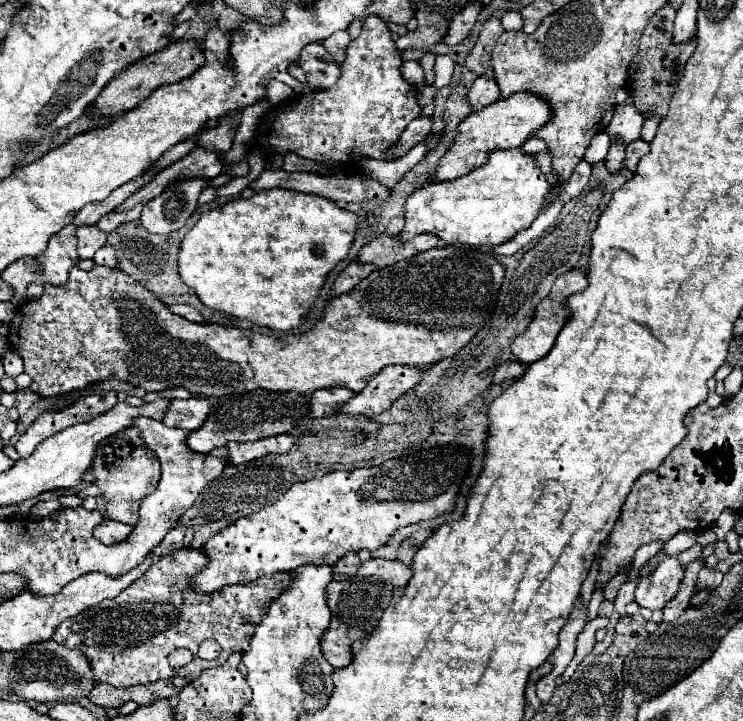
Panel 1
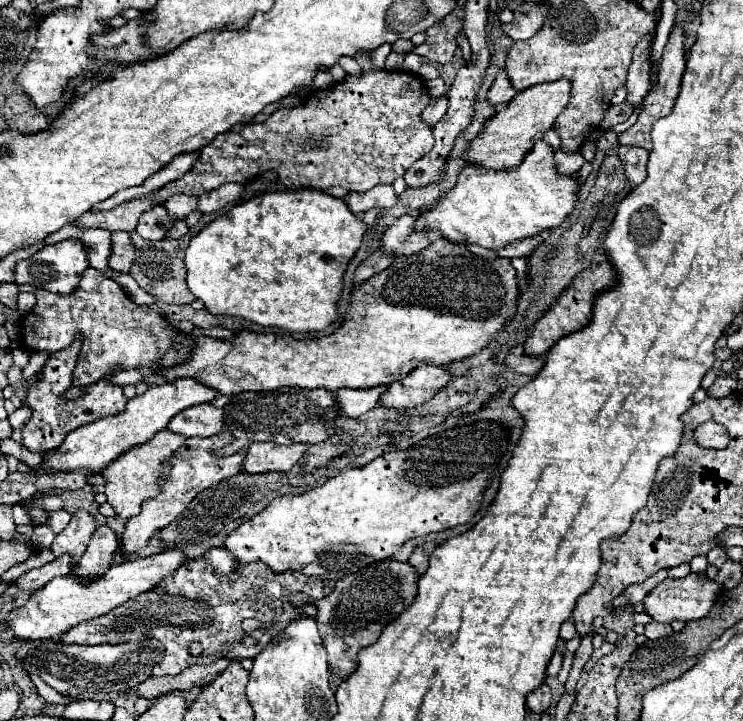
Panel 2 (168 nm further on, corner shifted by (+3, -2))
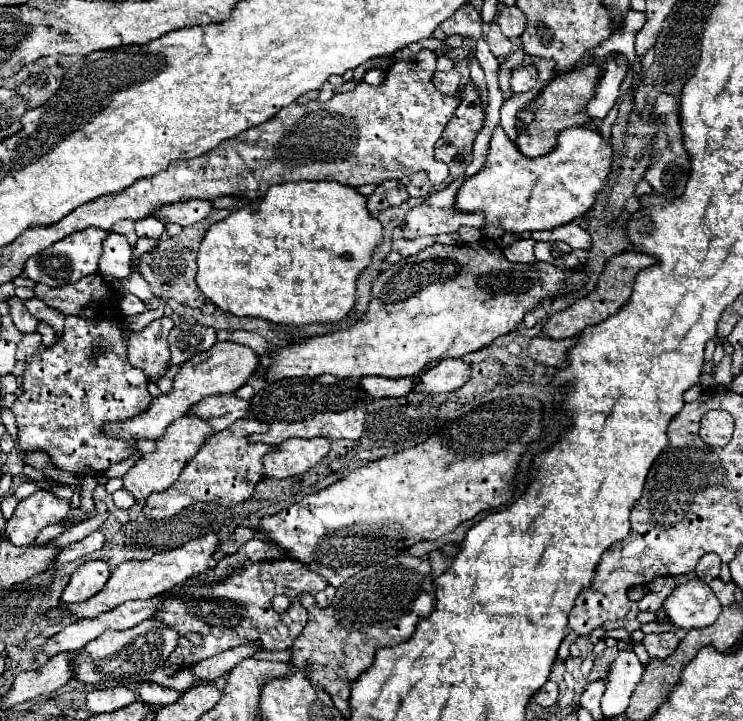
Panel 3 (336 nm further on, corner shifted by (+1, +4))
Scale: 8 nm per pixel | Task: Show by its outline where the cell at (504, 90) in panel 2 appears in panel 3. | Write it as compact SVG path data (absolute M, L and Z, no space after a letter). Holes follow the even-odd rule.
M524 66L524 68L516 68L512 72L512 78L510 78L510 84L512 84L512 92L520 94L520 92L528 92L536 86L538 82L538 70L536 66Z

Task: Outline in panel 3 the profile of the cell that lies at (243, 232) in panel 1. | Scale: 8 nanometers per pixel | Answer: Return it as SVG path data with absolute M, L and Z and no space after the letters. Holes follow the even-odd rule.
M336 182L276 184L276 186L268 188L268 194L262 200L246 204L244 208L232 212L228 218L220 220L208 228L208 232L200 244L200 252L198 252L196 282L208 300L212 300L218 308L222 308L224 312L230 312L234 316L252 316L252 318L264 318L270 322L294 324L294 326L312 324L312 322L340 322L352 310L352 306L356 302L356 280L362 274L362 270L368 268L372 254L374 254L376 246L382 244L382 240L384 240L382 224L374 216L370 216L368 208L366 208L366 196L362 196L358 190L354 190L350 186L336 184Z

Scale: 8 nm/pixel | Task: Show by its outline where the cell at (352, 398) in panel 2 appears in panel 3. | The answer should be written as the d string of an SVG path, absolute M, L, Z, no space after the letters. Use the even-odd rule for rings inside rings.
M366 376L366 378L362 378L362 386L374 398L382 398L382 396L406 396L408 392L412 392L414 380L412 378Z

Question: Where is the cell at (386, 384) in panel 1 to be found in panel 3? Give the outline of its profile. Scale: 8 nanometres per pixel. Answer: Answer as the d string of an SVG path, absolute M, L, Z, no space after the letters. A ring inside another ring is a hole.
M448 358L436 364L434 368L426 370L416 378L414 390L422 394L436 394L436 392L454 392L464 386L470 378L470 364L460 358Z

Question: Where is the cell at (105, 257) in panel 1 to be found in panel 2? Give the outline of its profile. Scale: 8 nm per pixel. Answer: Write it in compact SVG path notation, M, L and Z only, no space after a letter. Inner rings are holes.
M114 232L112 234L112 252L108 258L108 266L120 272L128 272L132 258L134 256L134 248L130 242L130 234L128 232Z

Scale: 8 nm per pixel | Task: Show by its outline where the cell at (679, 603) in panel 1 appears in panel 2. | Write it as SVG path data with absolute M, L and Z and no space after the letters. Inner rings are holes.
M650 622L650 624L646 624L646 638L648 640L658 640L658 638L662 638L662 636L668 636L672 632L672 626L670 624L660 624L660 622Z

